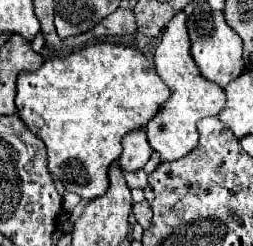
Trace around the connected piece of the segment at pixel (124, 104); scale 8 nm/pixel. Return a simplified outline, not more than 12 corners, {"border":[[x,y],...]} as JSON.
{"border":[[100,42],[20,72],[50,174],[92,200],[166,98],[142,52]]}

